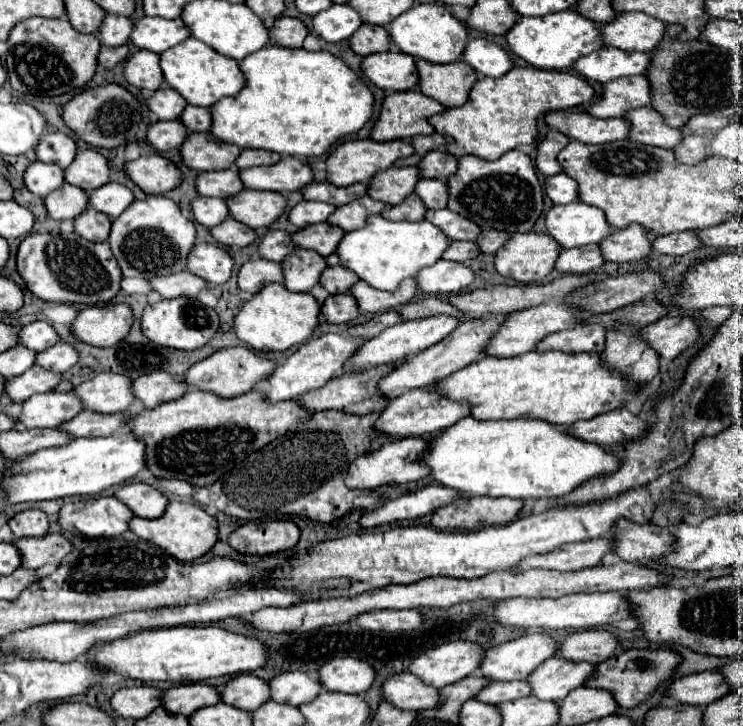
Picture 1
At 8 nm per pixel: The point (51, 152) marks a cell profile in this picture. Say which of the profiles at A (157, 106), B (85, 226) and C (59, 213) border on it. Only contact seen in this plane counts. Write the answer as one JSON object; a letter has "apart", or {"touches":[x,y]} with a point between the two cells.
{"A":"apart","B":"apart","C":"apart"}

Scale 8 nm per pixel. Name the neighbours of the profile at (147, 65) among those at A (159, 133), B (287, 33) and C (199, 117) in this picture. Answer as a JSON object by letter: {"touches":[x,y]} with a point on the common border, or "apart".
{"A":"apart","B":"apart","C":"apart"}

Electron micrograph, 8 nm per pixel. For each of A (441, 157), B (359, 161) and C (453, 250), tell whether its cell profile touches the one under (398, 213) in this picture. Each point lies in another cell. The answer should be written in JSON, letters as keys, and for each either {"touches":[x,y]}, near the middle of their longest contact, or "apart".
{"A":"apart","B":"apart","C":"apart"}

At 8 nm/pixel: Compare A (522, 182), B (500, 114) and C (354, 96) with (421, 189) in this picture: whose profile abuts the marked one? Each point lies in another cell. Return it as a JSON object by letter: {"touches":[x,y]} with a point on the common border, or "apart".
{"A":{"touches":[447,193]},"B":"apart","C":"apart"}

